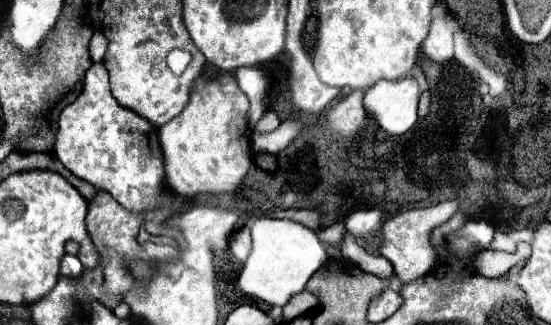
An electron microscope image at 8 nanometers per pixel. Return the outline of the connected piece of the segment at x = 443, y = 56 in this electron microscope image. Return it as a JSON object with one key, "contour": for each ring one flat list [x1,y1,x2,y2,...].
{"contour":[[446,18,432,20,430,34,422,42,422,52,434,62,448,62,454,58,454,40]]}

